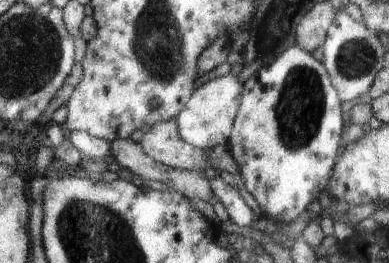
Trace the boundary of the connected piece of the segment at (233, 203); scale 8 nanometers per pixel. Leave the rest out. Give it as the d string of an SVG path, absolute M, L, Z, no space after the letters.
M220 174L212 177L209 180L210 188L212 189L214 201L219 201L228 211L229 219L238 224L238 226L253 226L252 219L254 214L248 207L248 204L242 199L237 188L233 188L226 183Z

